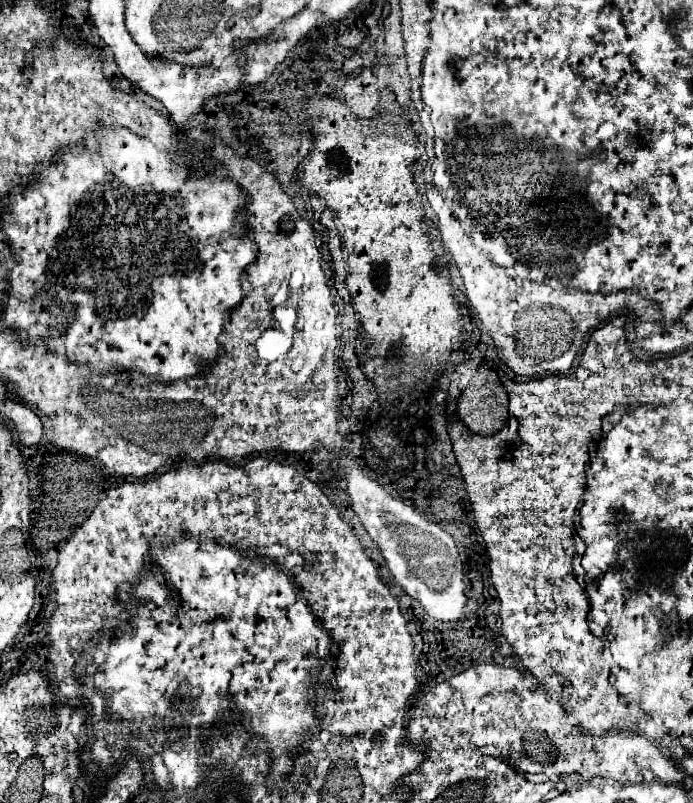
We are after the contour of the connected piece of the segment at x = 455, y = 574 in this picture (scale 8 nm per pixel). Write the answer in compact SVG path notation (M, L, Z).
M351 460L347 466L353 510L383 552L387 568L391 570L395 582L401 584L401 588L415 602L419 602L431 618L457 626L463 620L467 594L463 582L463 562L455 540L437 524L431 524L423 516L419 516L411 506L395 500L381 488L381 484L369 480L367 474L363 474L363 470Z

